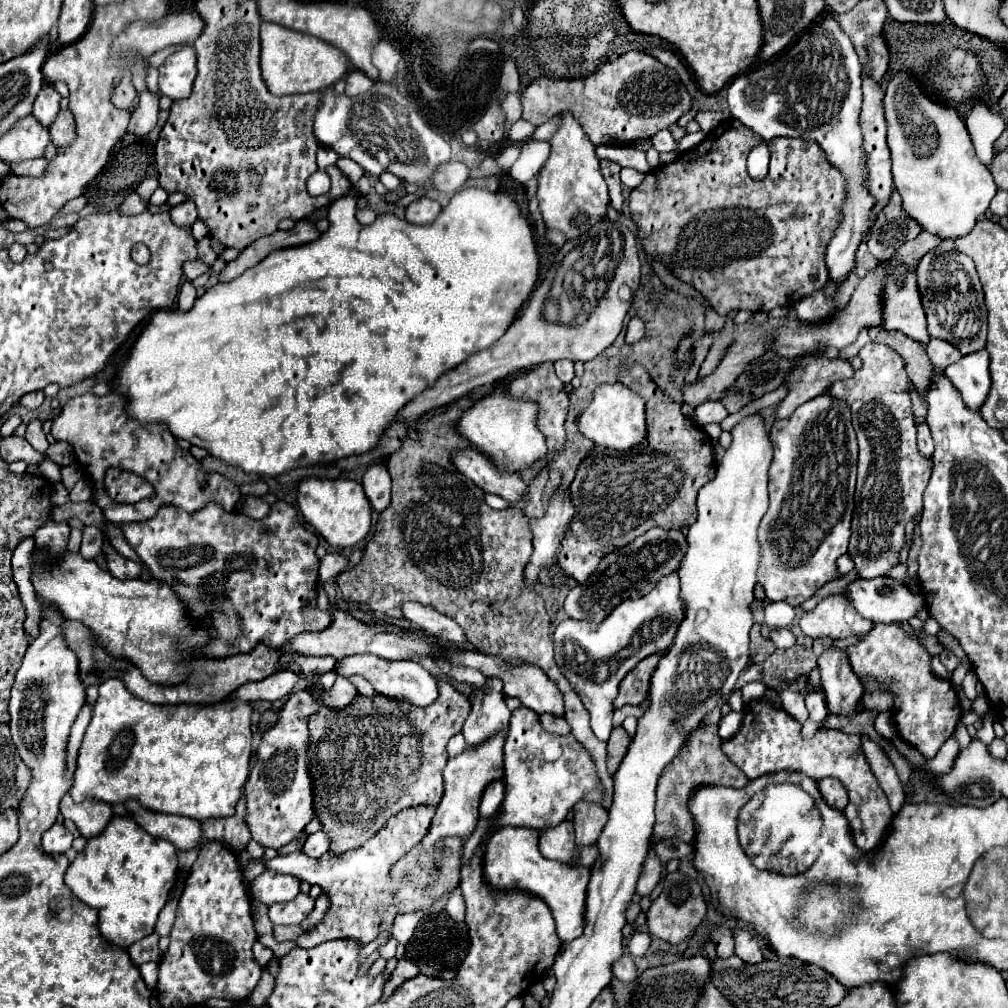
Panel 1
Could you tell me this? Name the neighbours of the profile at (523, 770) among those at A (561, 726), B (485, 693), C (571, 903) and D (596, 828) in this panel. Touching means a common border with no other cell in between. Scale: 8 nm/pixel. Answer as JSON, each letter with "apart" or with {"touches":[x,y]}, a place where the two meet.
{"A":{"touches":[547,731]},"B":{"touches":[508,723]},"C":{"touches":[517,825]},"D":{"touches":[587,802]}}

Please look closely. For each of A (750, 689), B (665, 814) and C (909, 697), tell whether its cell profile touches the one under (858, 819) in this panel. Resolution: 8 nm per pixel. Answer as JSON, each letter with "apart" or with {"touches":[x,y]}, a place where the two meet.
{"A":{"touches":[754,698]},"B":{"touches":[732,762]},"C":"apart"}

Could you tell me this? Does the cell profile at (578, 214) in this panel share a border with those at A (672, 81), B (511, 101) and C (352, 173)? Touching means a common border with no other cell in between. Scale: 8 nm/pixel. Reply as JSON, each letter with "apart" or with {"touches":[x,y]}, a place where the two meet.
{"A":{"touches":[580,126]},"B":"apart","C":"apart"}

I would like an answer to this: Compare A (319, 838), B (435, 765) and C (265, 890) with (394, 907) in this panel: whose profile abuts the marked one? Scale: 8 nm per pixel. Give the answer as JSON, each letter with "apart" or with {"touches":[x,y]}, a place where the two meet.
{"A":{"touches":[312,856]},"B":{"touches":[380,828]},"C":{"touches":[285,874]}}

